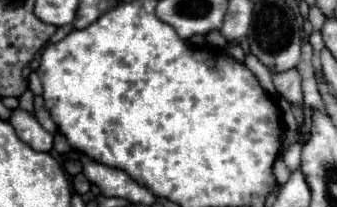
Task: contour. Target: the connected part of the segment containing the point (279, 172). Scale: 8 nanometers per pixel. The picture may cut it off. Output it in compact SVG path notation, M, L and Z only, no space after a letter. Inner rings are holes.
M279 158L275 161L275 164L273 166L273 173L277 182L280 183L280 185L285 184L285 182L287 182L291 174L287 169L282 158Z

